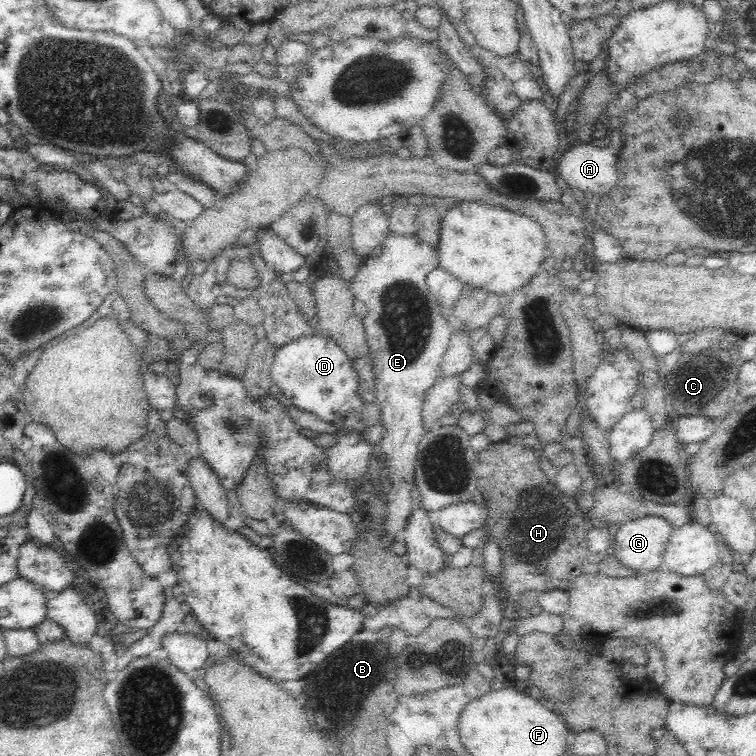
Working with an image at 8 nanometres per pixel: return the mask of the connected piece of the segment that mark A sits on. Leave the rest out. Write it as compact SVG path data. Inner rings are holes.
M620 127L613 129L610 135L610 143L607 147L597 147L590 144L571 144L563 146L562 153L558 156L554 171L560 174L572 189L581 190L591 198L593 194L601 198L616 190L618 186L618 170L616 162L619 159L620 146Z

